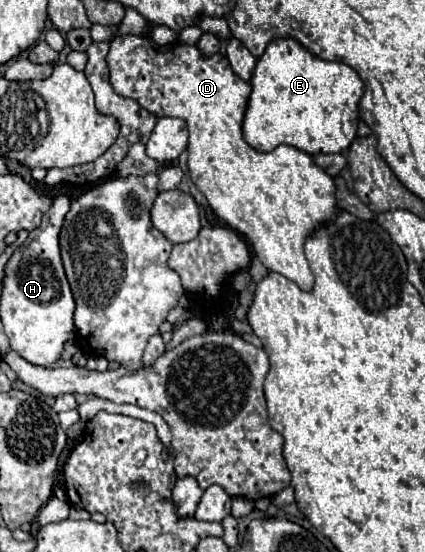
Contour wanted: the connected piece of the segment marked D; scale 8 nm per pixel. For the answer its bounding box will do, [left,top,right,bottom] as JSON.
[106,35,335,291]

